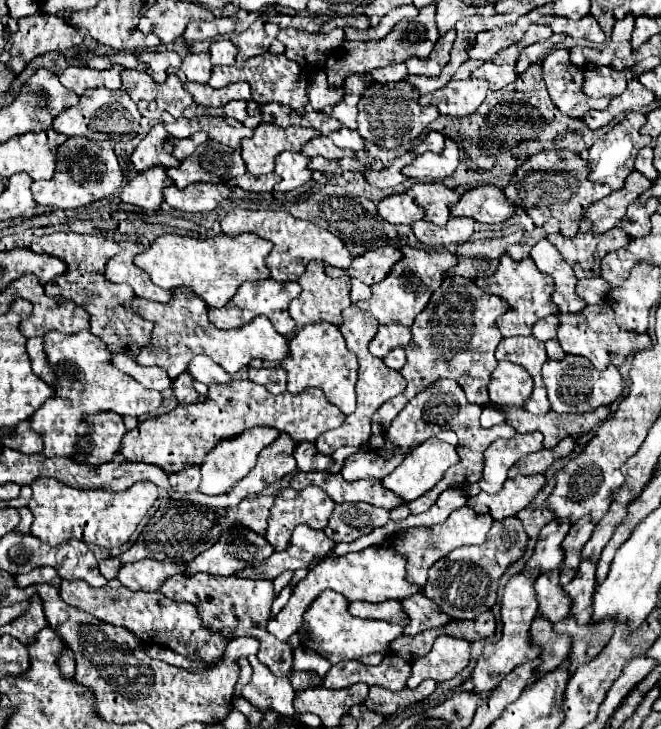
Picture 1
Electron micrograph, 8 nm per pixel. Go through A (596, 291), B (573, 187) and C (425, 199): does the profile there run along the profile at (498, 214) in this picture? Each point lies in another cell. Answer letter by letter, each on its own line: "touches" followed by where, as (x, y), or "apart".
A: apart
B: touches (509, 199)
C: touches (451, 204)

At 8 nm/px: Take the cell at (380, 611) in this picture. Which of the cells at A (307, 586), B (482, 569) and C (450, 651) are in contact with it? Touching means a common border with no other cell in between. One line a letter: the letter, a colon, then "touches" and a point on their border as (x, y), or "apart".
A: touches (375, 602)
B: apart
C: apart

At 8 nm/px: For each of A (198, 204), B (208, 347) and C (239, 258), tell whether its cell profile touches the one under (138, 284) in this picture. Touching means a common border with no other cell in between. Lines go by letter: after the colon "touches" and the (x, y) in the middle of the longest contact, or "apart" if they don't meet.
A: apart
B: touches (155, 301)
C: touches (147, 273)

